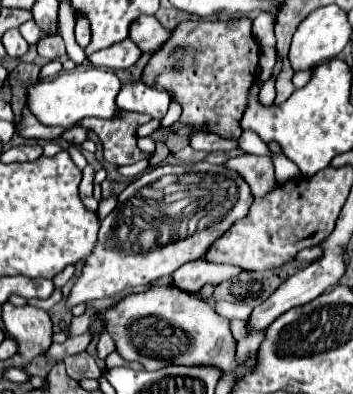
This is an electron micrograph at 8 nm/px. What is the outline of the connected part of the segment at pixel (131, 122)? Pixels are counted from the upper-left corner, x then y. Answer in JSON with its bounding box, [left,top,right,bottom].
[77,109,153,165]

